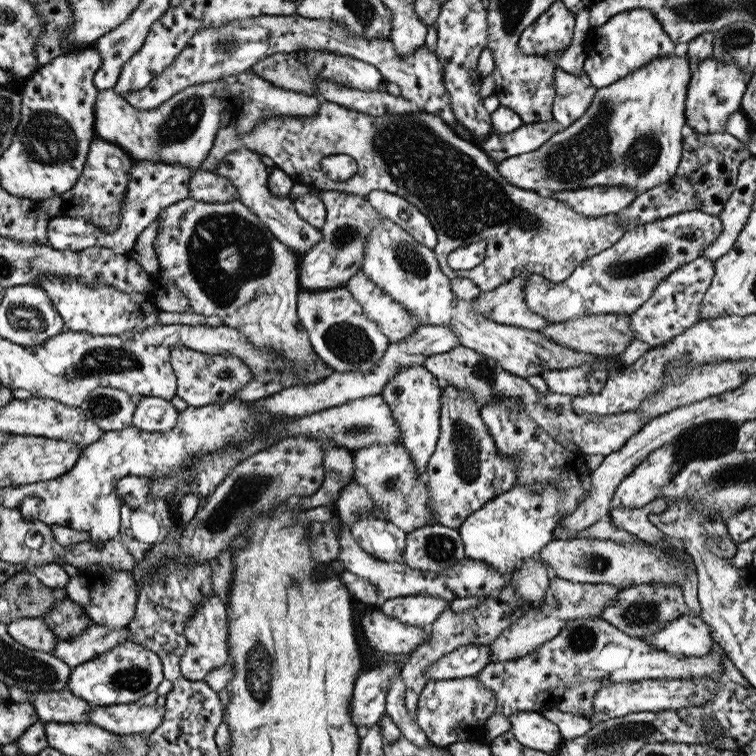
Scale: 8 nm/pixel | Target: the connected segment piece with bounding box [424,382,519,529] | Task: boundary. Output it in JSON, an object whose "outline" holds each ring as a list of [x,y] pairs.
{"outline":[[[441,382],[441,411],[440,411],[440,434],[436,448],[428,459],[424,477],[431,494],[432,521],[429,524],[444,525],[457,529],[470,514],[480,510],[489,500],[500,493],[516,486],[515,462],[519,454],[501,454],[497,451],[494,439],[489,435],[487,426],[481,417],[481,408],[475,401],[475,396],[467,390],[459,390],[455,386]]]}

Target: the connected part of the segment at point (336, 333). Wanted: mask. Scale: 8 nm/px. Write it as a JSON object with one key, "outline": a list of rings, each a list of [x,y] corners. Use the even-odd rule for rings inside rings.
{"outline":[[[347,288],[302,290],[298,294],[298,318],[308,333],[314,352],[325,365],[338,373],[364,372],[372,369],[392,344],[378,328],[375,320],[368,320],[360,303]]]}

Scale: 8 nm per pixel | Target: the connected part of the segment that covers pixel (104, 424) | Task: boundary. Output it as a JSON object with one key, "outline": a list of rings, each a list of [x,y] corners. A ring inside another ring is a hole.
{"outline":[[[117,388],[91,390],[79,406],[84,416],[104,432],[119,431],[132,425],[137,400]]]}

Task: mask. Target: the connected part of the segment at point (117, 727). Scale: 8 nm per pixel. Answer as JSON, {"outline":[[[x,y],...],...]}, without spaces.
{"outline":[[[113,704],[112,706],[94,706],[88,717],[90,723],[114,734],[127,735],[156,731],[162,724],[166,709],[155,704]]]}

